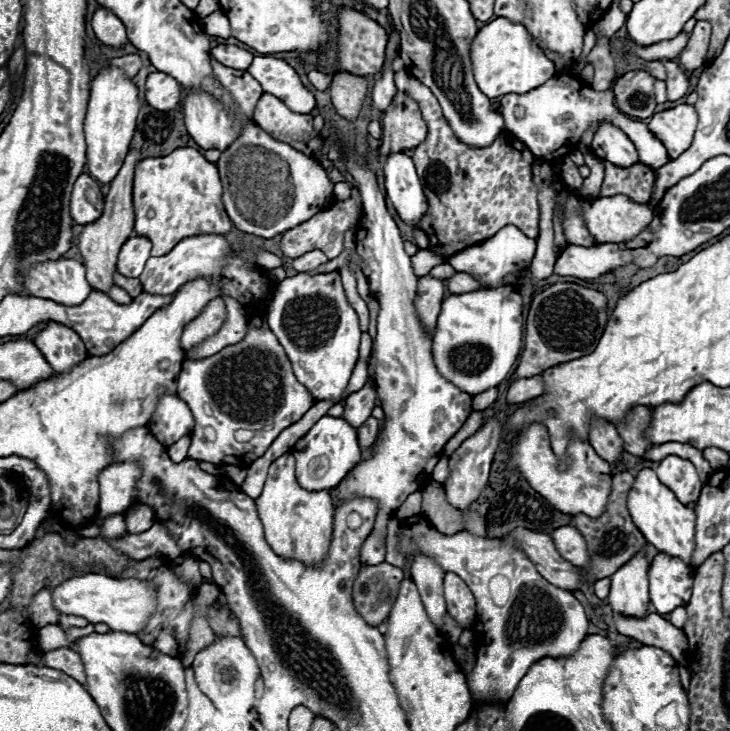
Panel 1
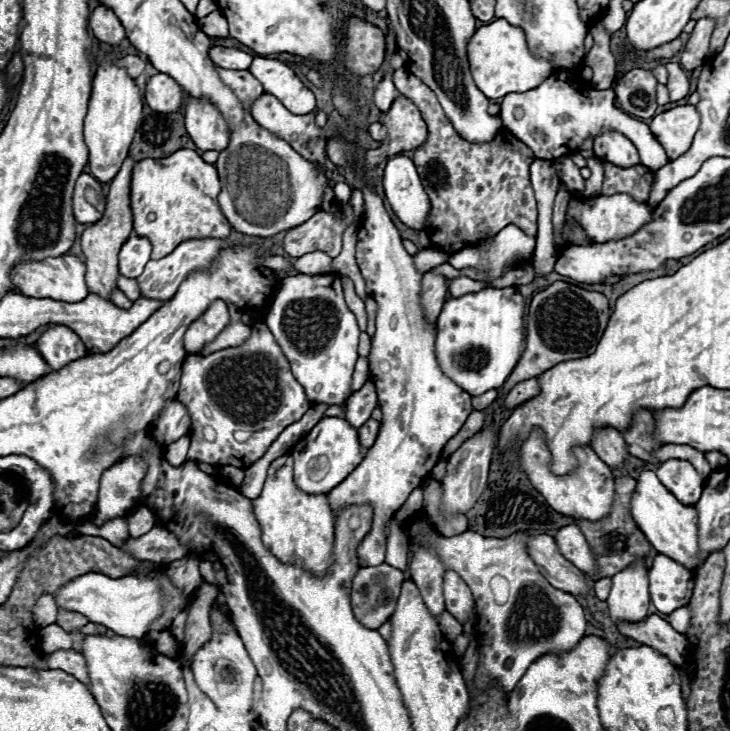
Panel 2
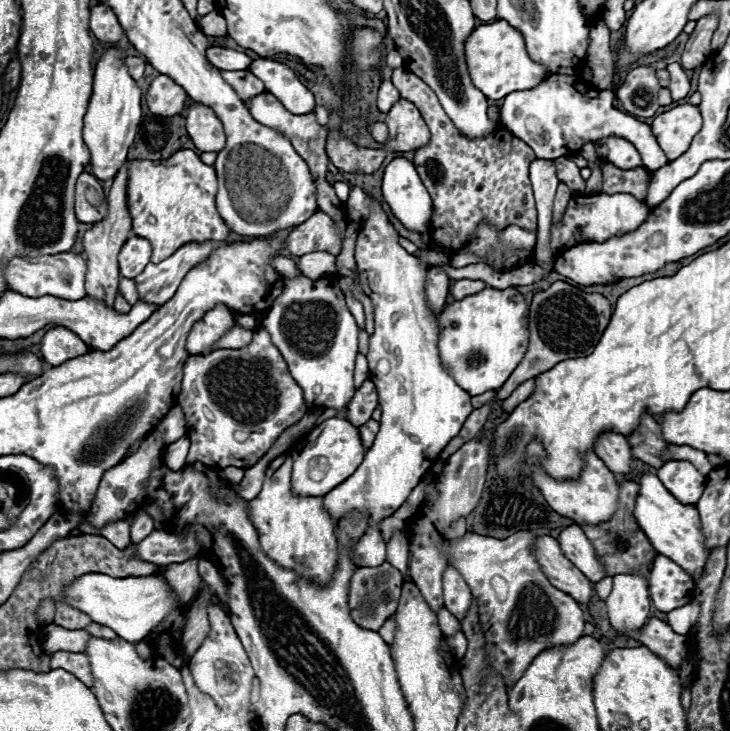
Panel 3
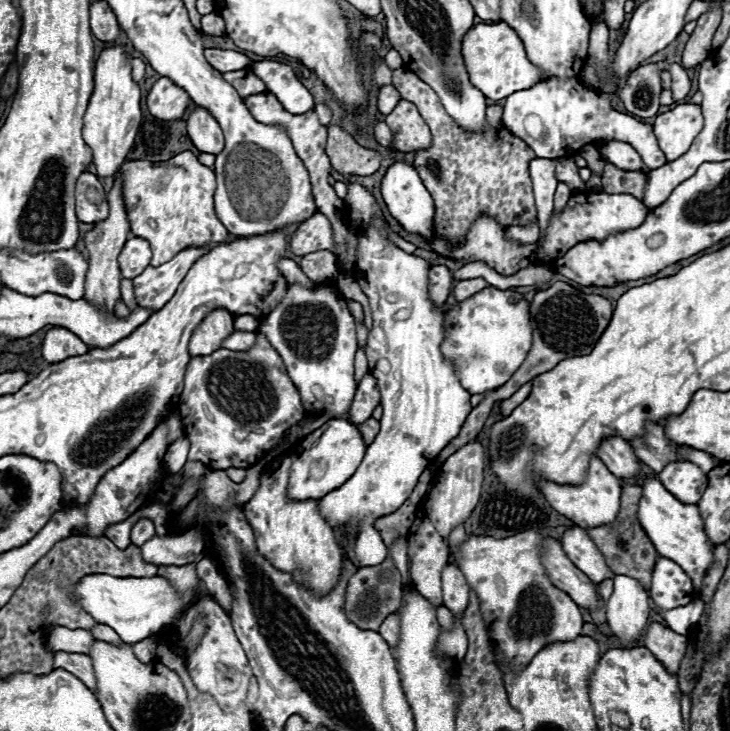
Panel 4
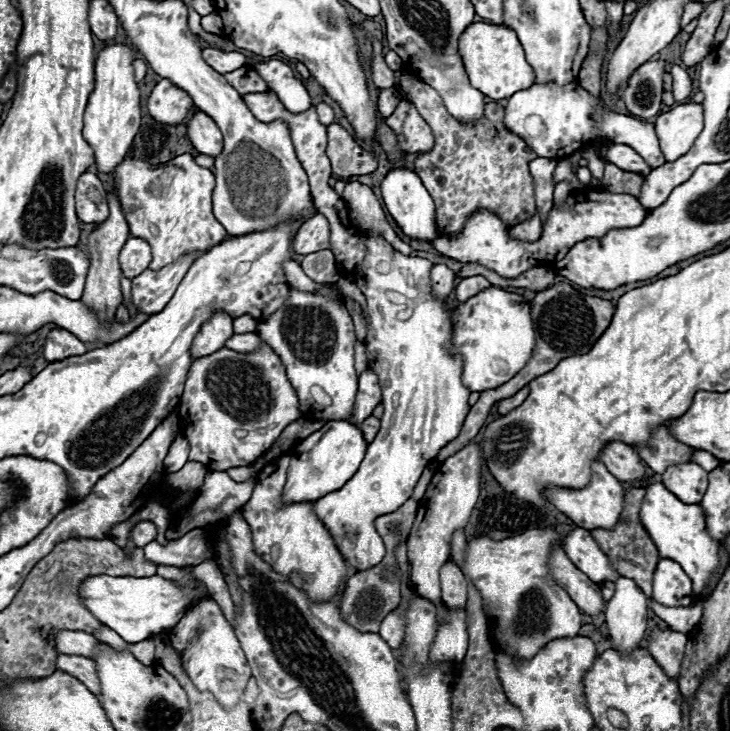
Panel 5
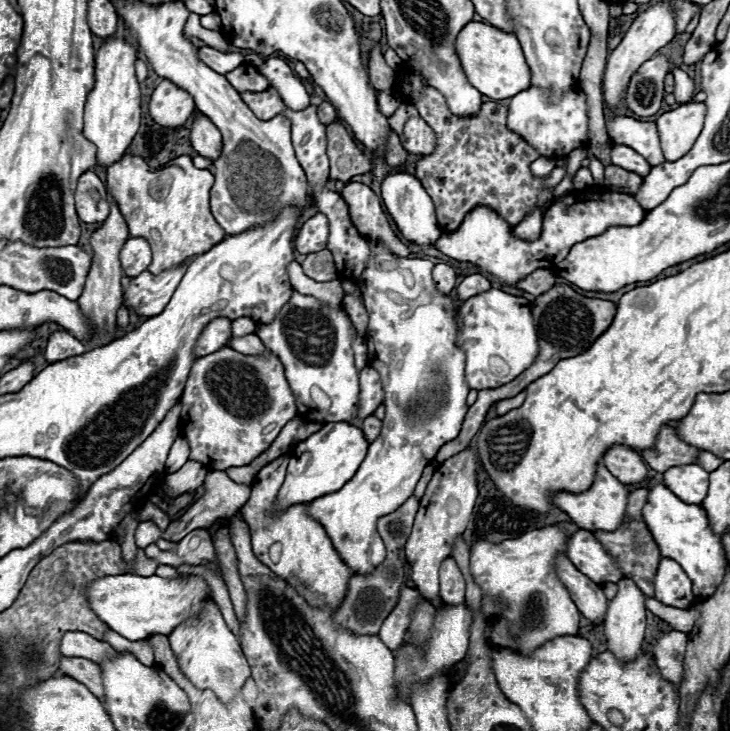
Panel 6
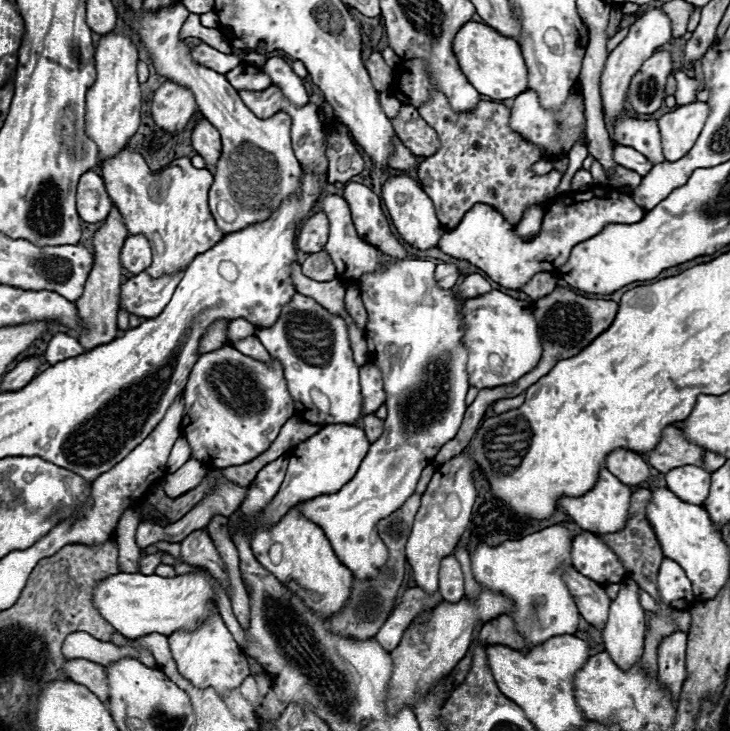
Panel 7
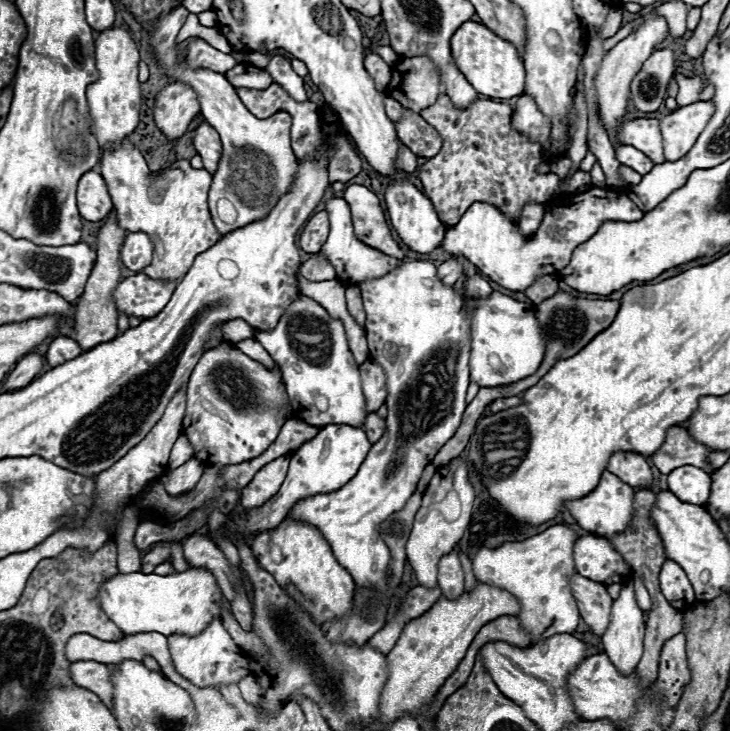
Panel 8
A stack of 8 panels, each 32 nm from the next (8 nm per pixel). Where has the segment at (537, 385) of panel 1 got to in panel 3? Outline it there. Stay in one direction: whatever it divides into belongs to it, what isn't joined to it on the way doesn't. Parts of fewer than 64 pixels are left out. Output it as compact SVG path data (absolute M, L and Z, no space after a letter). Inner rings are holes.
M534 380L522 382L522 384L504 400L504 404L502 404L504 412L512 412L518 404L522 404L524 400L528 400L532 394L534 394Z

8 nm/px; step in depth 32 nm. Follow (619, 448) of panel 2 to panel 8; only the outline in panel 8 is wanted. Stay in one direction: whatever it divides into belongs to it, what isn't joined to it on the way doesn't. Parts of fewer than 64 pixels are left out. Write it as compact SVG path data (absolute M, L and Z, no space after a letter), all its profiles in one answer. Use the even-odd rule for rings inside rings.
M614 452L608 460L608 470L612 474L616 474L622 482L630 484L630 486L646 486L652 482L652 470L648 466L648 462L642 458L642 456L634 456L634 452Z

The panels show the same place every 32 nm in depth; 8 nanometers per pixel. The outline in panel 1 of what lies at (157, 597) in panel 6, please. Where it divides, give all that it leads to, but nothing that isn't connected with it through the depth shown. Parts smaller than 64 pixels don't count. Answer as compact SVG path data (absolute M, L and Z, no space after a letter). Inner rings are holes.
M86 574L86 576L74 576L58 584L52 590L52 604L60 614L82 616L92 624L104 622L112 630L138 634L144 628L148 616L156 608L156 594L150 584L144 584L140 580L112 578L106 574Z

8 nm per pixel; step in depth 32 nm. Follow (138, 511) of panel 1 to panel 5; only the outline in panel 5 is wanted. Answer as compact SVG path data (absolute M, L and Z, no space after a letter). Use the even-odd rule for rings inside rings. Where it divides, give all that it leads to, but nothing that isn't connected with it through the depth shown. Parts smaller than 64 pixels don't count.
M142 520L134 526L132 530L132 540L138 548L142 548L144 544L148 544L148 540L154 540L156 538L156 526L150 522L150 520Z

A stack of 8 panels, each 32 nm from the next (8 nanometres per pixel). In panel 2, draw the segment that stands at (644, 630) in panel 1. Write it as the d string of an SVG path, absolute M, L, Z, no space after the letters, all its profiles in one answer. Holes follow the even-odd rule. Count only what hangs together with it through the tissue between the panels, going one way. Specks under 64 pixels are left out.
M656 614L646 616L642 622L620 622L618 630L620 634L638 640L644 646L664 652L676 666L684 662L686 648L688 648L686 636L676 632L666 620L662 620Z

